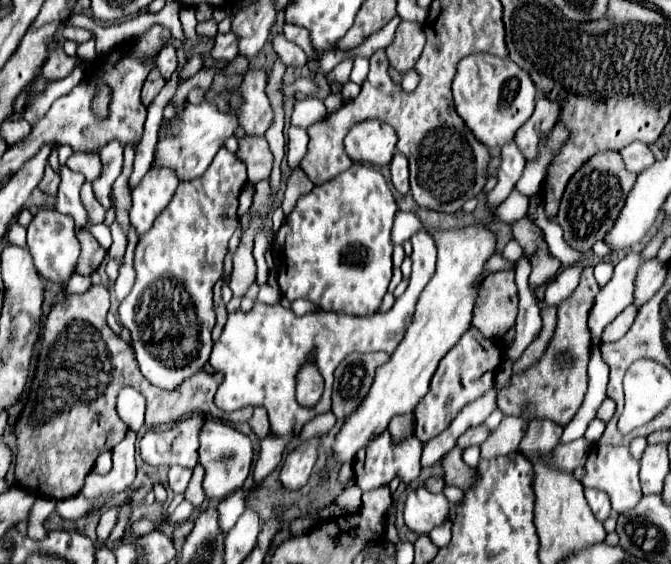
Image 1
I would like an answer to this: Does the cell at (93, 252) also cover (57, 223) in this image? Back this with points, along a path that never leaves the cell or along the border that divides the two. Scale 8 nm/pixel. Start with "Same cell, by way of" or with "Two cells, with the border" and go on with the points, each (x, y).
Two cells, with the border (75, 273), (74, 270), (76, 267), (76, 262), (78, 261), (81, 252), (81, 246), (76, 234), (77, 230)

